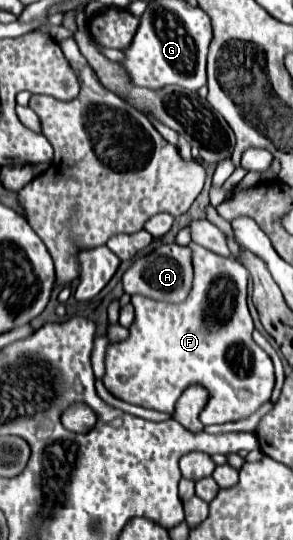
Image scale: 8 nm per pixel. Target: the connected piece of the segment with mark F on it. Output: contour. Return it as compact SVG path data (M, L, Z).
M189 243L193 249L193 267L195 281L187 297L187 303L173 305L155 301L143 295L133 295L131 303L135 307L135 321L129 327L129 339L123 343L113 343L105 357L105 377L103 385L111 395L133 405L147 409L163 411L173 415L175 403L189 385L203 385L209 391L209 403L201 411L203 425L241 421L253 415L263 403L271 399L275 385L273 363L269 355L253 341L253 319L247 309L247 283L249 271L233 257L221 257L213 251L207 251L195 243Z

